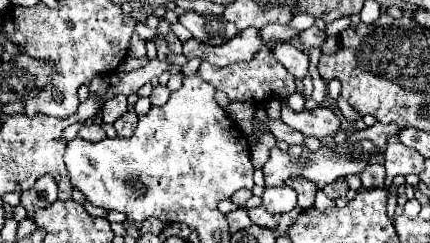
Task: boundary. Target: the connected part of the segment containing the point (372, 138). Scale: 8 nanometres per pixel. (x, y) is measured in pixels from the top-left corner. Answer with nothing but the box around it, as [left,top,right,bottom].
[262,123,402,189]

